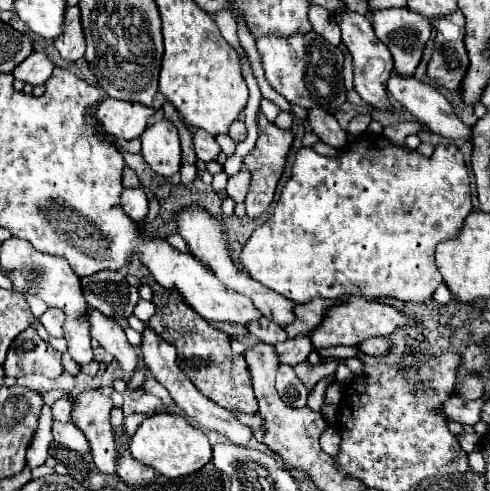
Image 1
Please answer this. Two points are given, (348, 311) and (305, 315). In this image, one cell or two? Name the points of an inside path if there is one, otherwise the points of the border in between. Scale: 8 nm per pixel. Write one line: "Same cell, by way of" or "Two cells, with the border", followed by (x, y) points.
Two cells, with the border (310, 337), (311, 332), (322, 322), (323, 316), (326, 315), (326, 311), (330, 309), (331, 306), (343, 303), (346, 300), (346, 297)

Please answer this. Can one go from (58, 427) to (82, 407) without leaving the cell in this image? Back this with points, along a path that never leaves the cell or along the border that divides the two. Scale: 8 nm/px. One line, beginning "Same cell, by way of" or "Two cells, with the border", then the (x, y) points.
Two cells, with the border (69, 421), (71, 421), (77, 428), (79, 428), (79, 430), (87, 437), (90, 453)

